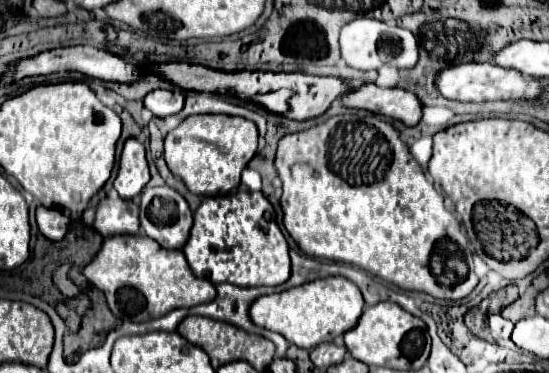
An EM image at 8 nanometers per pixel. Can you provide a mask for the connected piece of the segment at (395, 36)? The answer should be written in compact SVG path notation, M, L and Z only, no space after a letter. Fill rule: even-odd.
M354 18L340 30L342 62L356 70L378 70L380 66L396 64L396 68L410 68L418 60L418 42L410 30L388 26L372 18Z

